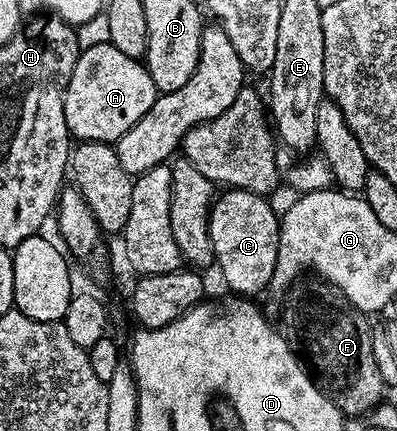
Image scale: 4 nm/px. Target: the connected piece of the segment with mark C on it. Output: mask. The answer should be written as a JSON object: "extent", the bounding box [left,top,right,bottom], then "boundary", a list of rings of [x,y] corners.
{"extent":[209,188,281,298],"boundary":[[[234,188],[232,190],[225,190],[225,192],[216,197],[213,202],[213,207],[209,210],[209,237],[211,238],[211,246],[213,247],[213,259],[216,267],[221,267],[221,276],[225,279],[225,284],[230,288],[230,293],[236,294],[241,298],[257,298],[261,291],[266,291],[269,288],[271,278],[275,274],[275,258],[279,254],[279,234],[281,233],[281,222],[278,213],[273,213],[273,208],[268,203],[270,202],[266,197],[258,196],[255,192],[244,192],[242,188]]]}

